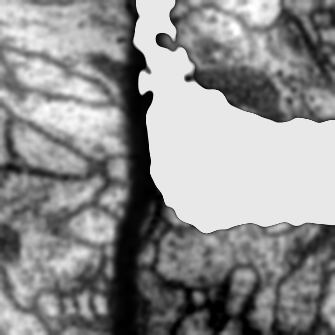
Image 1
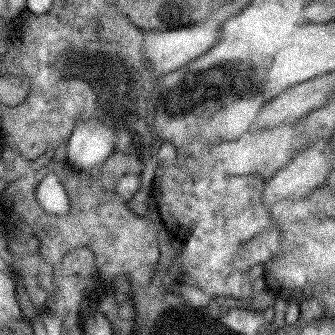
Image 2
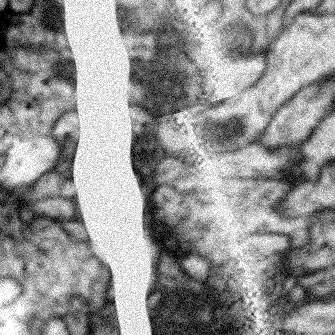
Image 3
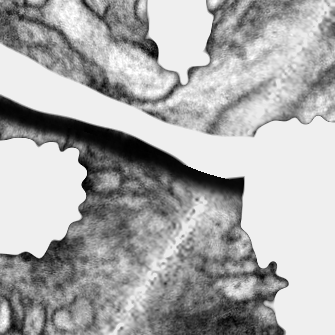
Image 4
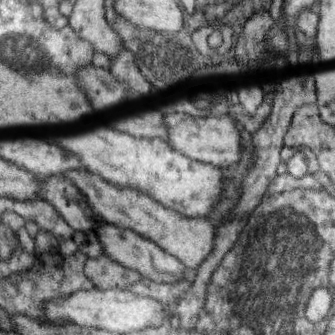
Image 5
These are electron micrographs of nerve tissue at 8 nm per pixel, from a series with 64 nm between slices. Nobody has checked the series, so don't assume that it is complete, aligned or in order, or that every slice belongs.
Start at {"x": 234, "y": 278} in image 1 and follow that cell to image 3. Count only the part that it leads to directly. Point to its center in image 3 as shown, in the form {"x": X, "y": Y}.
{"x": 7, "y": 290}

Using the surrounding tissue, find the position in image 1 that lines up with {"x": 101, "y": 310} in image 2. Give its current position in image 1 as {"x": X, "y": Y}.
{"x": 222, "y": 328}

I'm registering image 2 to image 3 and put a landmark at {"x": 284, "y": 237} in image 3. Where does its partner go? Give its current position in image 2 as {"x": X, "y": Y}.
{"x": 262, "y": 243}

